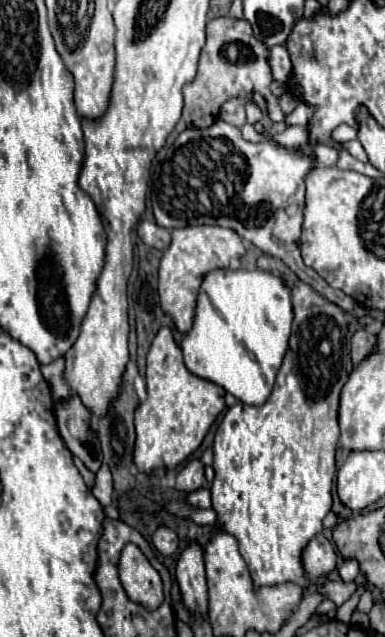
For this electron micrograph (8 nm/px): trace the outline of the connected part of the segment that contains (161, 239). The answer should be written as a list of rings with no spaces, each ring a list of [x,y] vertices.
[[[142,220],[138,224],[138,236],[146,246],[154,246],[158,250],[166,250],[170,244],[170,230],[158,226],[152,220]]]

